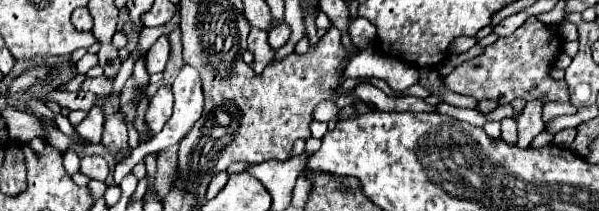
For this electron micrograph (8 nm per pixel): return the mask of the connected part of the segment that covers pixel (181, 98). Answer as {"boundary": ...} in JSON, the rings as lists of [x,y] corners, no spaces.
{"boundary":[[[184,65],[184,67],[182,67],[182,71],[178,73],[174,85],[172,85],[172,91],[174,91],[174,113],[172,113],[172,117],[168,119],[168,123],[164,125],[164,129],[162,129],[158,135],[154,135],[148,143],[140,143],[136,149],[132,150],[132,155],[116,165],[114,171],[114,182],[116,185],[119,185],[122,179],[128,173],[132,172],[134,166],[138,164],[138,161],[142,161],[148,153],[160,153],[162,149],[180,143],[180,141],[186,137],[186,133],[194,127],[194,123],[200,119],[204,95],[202,95],[202,79],[200,79],[200,73],[198,73],[194,67],[190,67],[190,65]]]}

